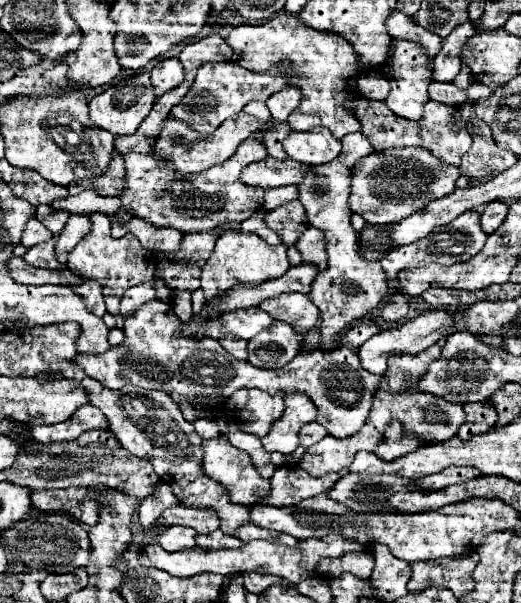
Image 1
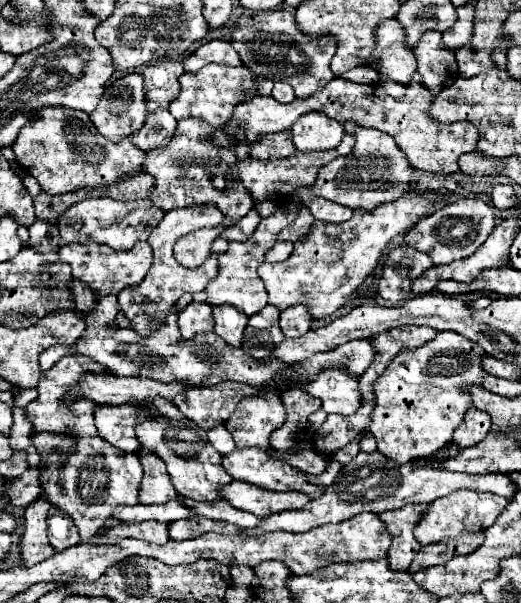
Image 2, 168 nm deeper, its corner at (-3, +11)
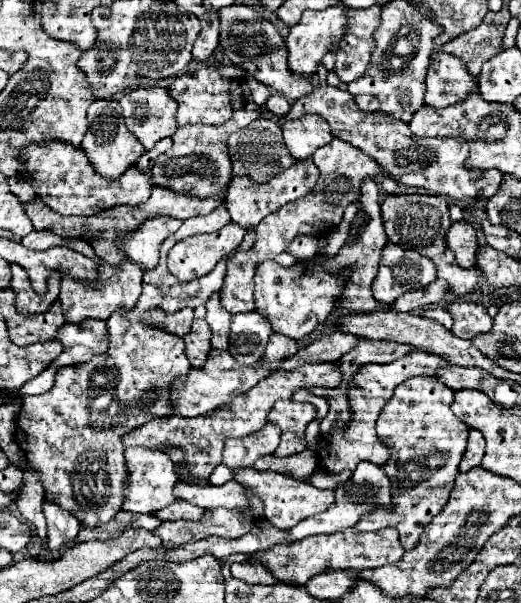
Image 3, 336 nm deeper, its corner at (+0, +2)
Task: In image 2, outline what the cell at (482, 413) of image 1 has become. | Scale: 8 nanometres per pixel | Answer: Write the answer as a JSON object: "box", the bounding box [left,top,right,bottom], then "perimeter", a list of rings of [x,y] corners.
{"box":[453,407,491,449],"perimeter":[[[469,407],[467,413],[465,413],[465,421],[459,425],[457,433],[453,435],[453,443],[455,443],[459,449],[473,447],[473,445],[481,443],[481,441],[487,437],[489,427],[491,427],[491,417],[489,417],[489,413]]]}

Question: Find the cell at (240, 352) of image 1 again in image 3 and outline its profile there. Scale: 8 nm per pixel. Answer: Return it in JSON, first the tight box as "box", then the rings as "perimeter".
{"box":[206,294,230,350],"perimeter":[[[212,294],[212,298],[206,302],[206,322],[210,324],[212,330],[212,348],[218,350],[228,350],[228,340],[230,340],[230,314],[222,308],[218,294]]]}

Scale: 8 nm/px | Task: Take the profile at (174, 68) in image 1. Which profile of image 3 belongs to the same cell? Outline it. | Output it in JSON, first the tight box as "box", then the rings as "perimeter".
{"box":[120,88,176,150],"perimeter":[[[136,88],[120,98],[128,130],[150,150],[160,138],[172,136],[176,124],[176,102],[168,88]]]}

